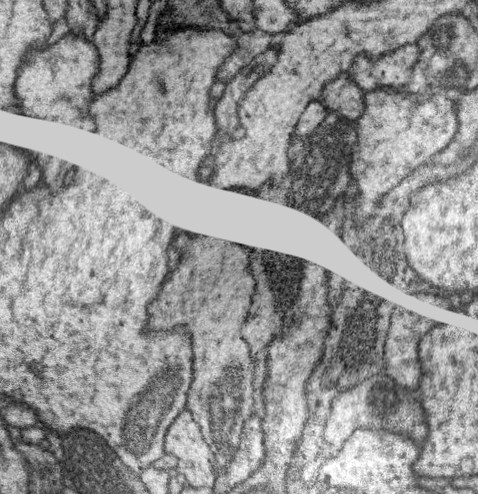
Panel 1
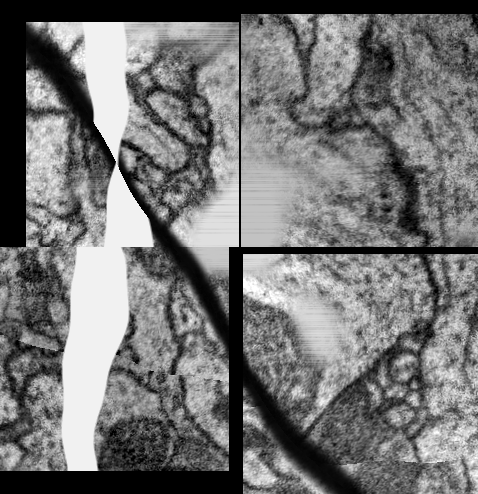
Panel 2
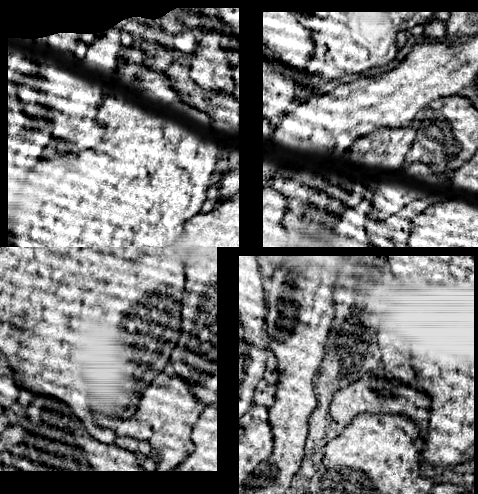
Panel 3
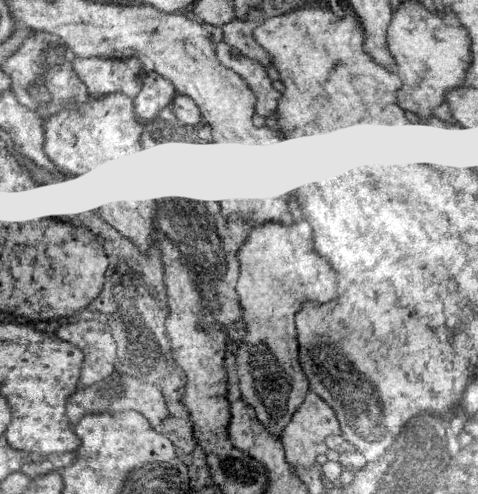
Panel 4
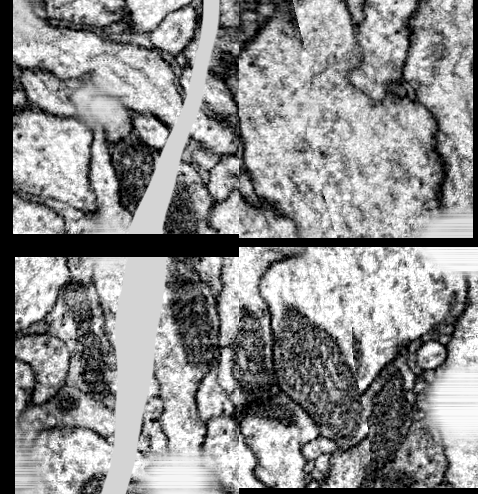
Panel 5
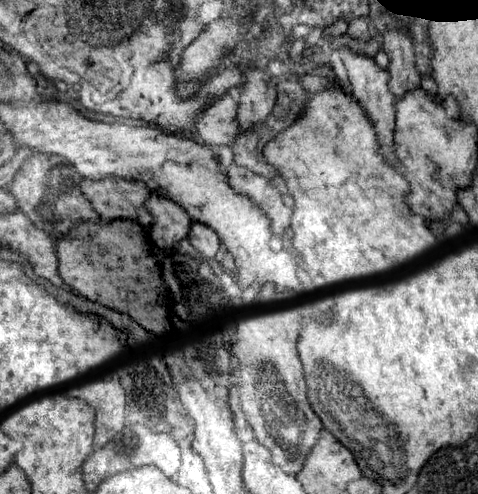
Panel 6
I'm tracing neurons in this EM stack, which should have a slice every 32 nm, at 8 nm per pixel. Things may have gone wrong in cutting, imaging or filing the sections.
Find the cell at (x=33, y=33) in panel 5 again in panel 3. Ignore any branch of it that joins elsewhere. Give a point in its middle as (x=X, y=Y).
(x=311, y=138)

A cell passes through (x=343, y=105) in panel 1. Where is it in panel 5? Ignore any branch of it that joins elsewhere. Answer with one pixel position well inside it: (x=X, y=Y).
(x=117, y=120)

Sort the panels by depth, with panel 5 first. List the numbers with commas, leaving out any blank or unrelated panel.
5, 2, 3, 6, 4, 1

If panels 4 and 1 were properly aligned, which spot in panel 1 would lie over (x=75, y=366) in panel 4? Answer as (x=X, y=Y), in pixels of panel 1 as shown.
(x=426, y=360)

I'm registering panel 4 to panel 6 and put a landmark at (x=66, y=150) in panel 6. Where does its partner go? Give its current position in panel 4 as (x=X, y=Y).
(x=59, y=29)

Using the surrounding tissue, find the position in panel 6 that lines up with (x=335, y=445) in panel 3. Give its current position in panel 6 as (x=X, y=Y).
(x=179, y=492)

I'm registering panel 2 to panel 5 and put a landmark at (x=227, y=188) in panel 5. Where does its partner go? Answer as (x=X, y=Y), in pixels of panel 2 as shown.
(x=177, y=199)

